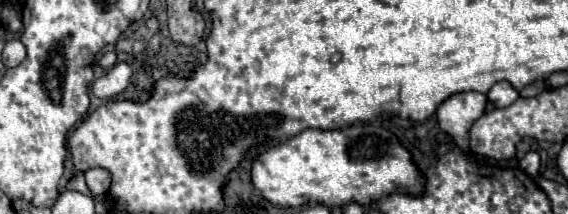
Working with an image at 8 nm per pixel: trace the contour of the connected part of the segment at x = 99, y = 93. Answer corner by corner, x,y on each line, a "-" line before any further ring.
125,62
115,64
105,76
93,80
93,94
103,100
119,96
121,92
125,92
129,88
131,74
133,74
133,70
129,64
125,64

